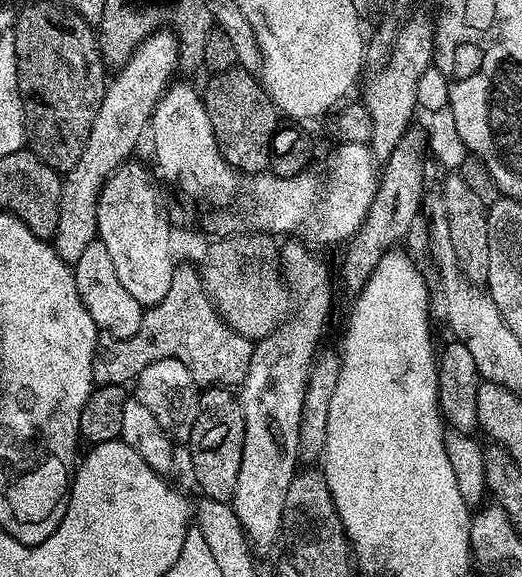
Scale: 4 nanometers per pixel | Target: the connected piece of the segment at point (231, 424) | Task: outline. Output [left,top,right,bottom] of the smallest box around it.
[187,387,245,503]

